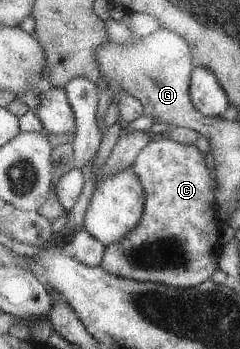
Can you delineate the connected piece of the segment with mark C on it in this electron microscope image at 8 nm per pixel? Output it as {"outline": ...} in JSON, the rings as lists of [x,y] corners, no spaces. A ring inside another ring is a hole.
{"outline":[[[160,136],[154,139],[135,160],[133,164],[138,176],[145,184],[148,198],[145,206],[145,216],[140,226],[136,227],[121,243],[107,245],[101,266],[110,273],[142,282],[153,282],[178,288],[192,288],[210,279],[212,272],[218,268],[221,252],[219,236],[216,234],[218,220],[214,218],[214,180],[204,162],[204,156],[196,146]],[[208,212],[212,232],[200,230],[200,214]]]}

